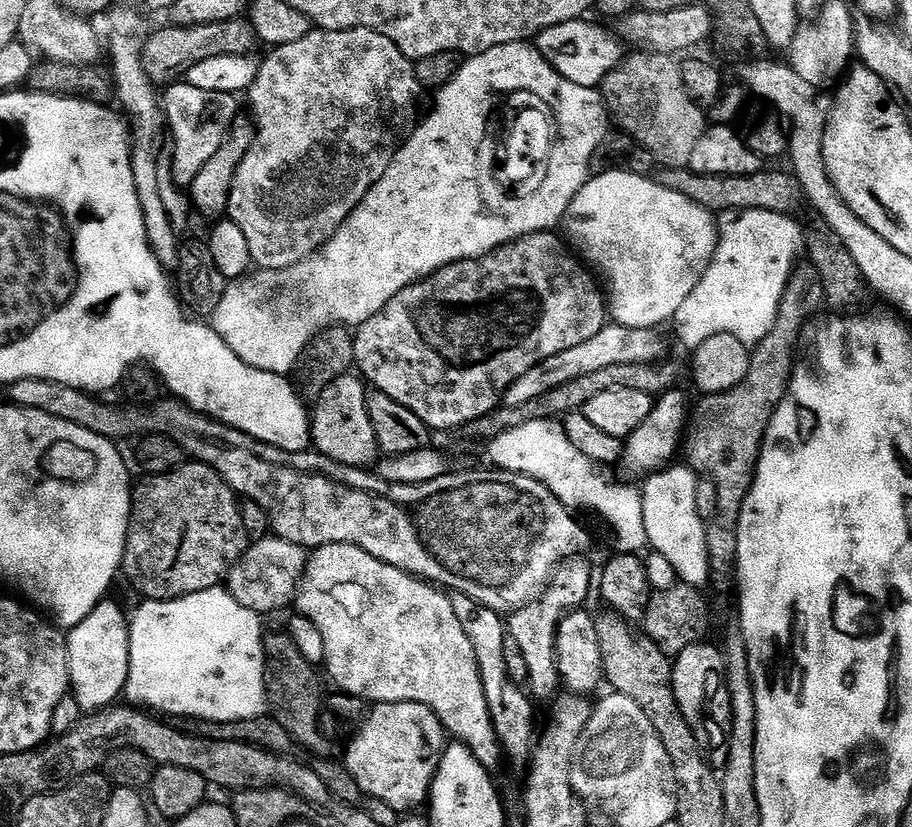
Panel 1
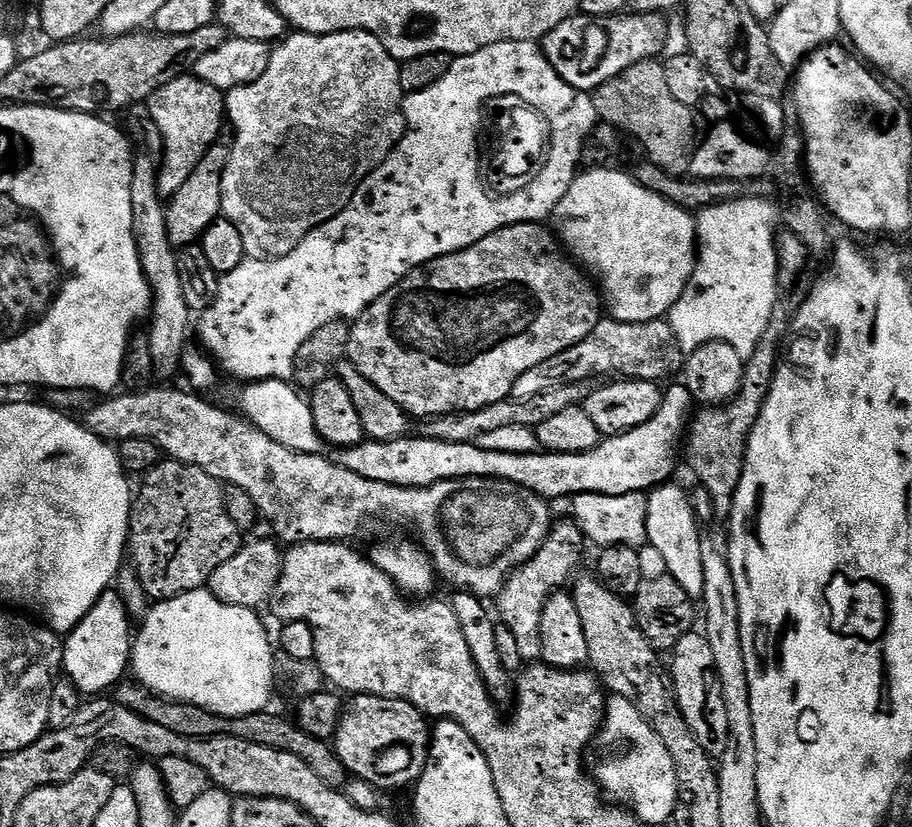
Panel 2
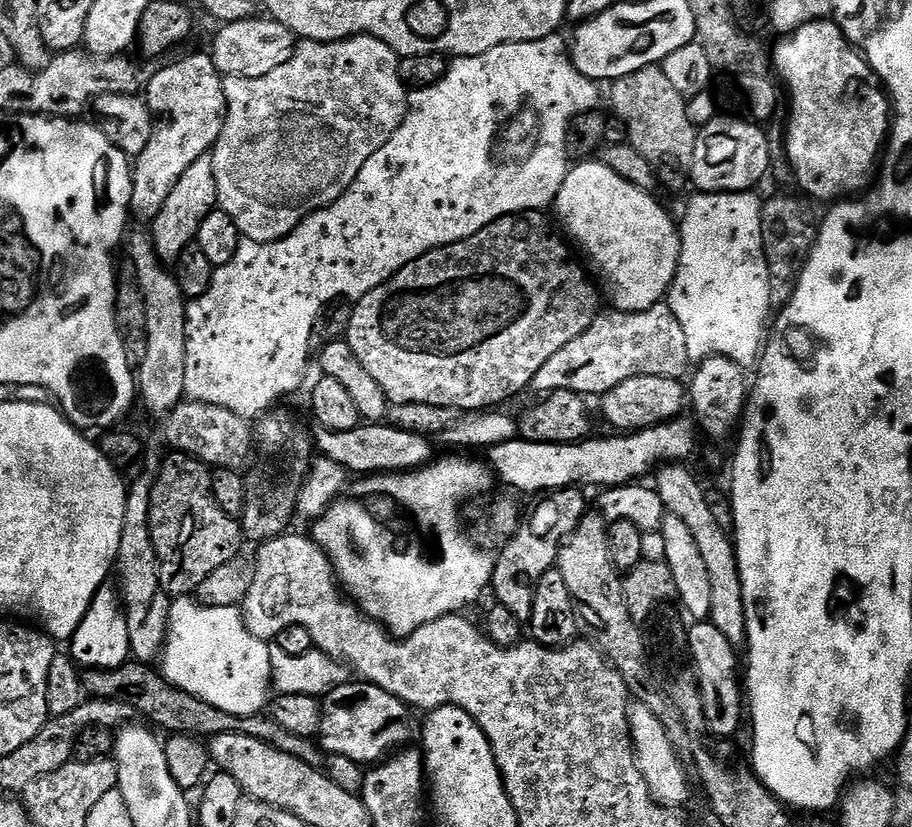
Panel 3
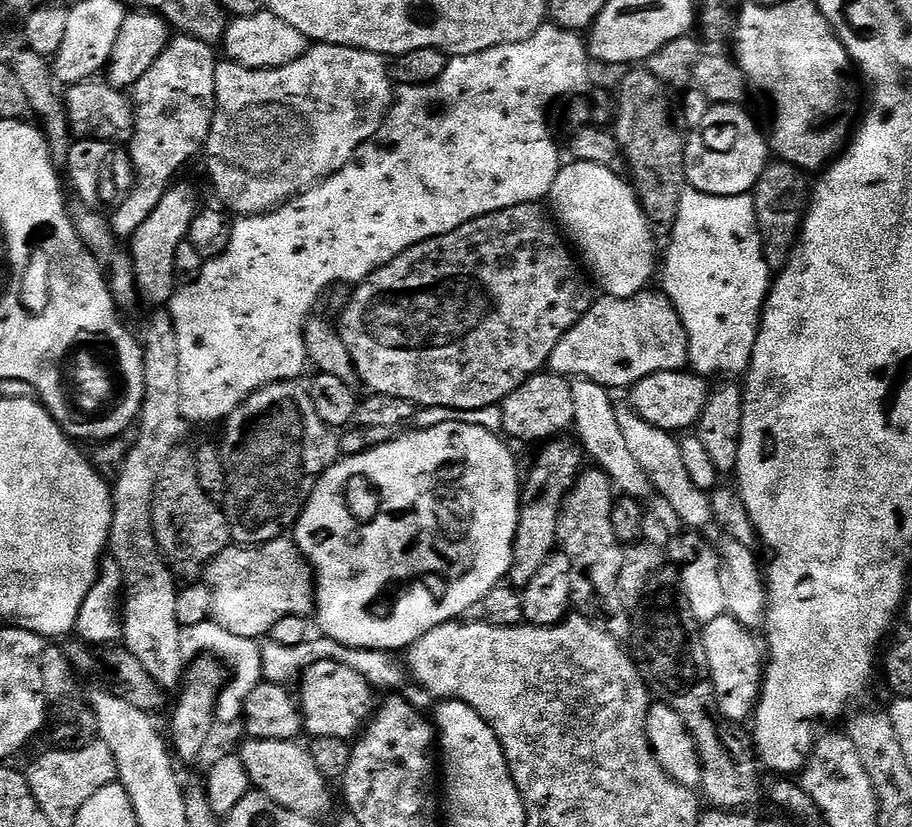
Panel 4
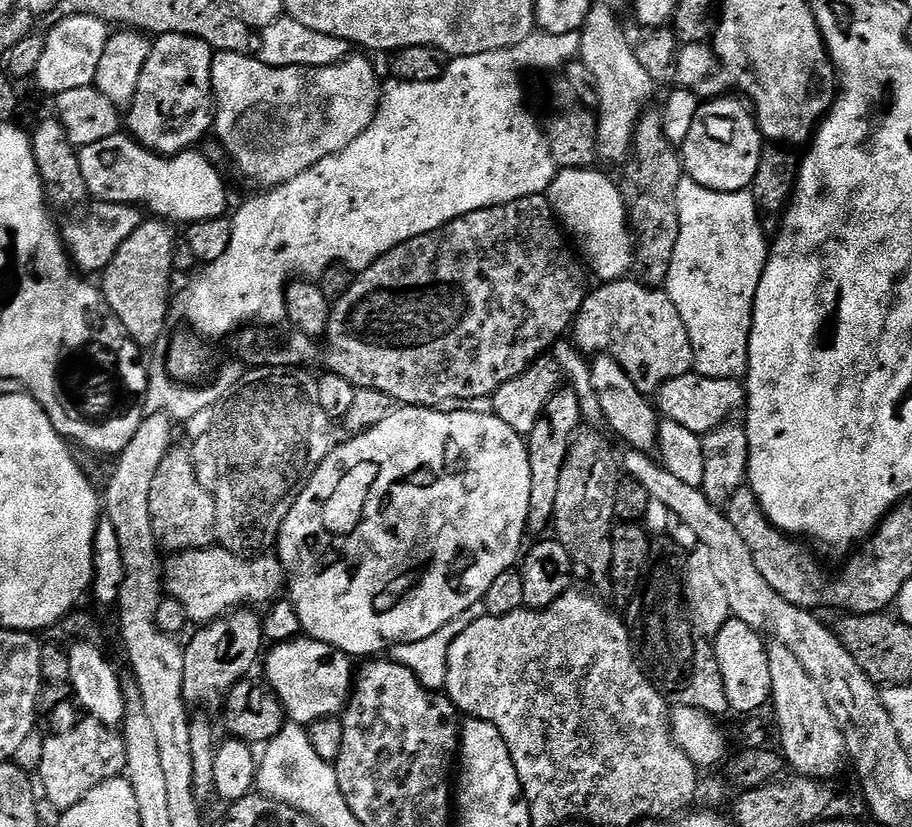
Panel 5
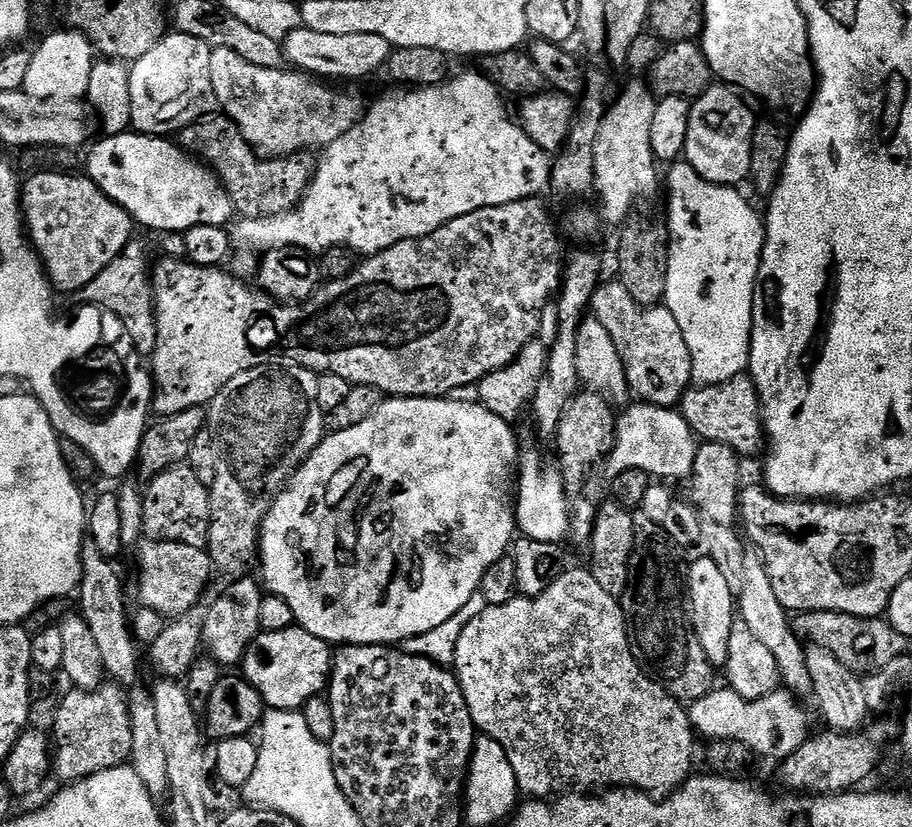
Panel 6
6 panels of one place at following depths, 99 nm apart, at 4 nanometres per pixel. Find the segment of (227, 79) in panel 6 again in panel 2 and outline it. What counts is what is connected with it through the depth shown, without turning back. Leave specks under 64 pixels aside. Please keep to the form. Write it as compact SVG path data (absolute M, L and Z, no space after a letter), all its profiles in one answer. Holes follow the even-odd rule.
M293 31L272 48L272 57L262 78L228 91L226 116L230 121L230 128L236 131L236 141L231 141L228 161L224 163L224 172L220 175L222 194L220 211L223 219L234 222L234 226L238 226L238 234L242 234L245 257L254 260L273 260L290 254L290 250L294 250L294 246L298 246L298 242L302 242L306 234L310 234L315 228L337 216L350 202L350 198L354 198L360 183L393 152L406 131L404 115L406 93L400 81L401 65L401 61L394 59L386 50L386 46L382 46L379 38L369 32L335 32L325 36L315 36L309 32Z

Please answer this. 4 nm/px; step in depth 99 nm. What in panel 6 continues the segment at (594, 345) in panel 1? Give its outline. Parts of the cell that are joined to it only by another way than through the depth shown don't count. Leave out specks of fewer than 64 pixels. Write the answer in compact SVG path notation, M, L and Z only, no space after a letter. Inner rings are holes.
M619 282L601 283L592 296L590 312L602 322L602 326L606 326L606 330L610 330L610 338L614 338L614 346L618 346L626 370L629 389L635 395L637 392L643 403L676 408L692 384L692 367L686 338L682 338L682 329L674 314L663 306L643 308L630 298L630 290Z

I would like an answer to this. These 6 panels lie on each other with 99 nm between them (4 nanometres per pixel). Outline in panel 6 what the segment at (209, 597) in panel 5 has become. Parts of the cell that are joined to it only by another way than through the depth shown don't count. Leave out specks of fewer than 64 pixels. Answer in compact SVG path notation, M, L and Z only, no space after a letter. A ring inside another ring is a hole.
M145 539L139 548L140 557L136 564L140 567L140 596L144 599L141 600L143 607L158 610L166 618L175 618L201 603L203 596L200 595L207 590L208 579L214 576L212 559L204 548L169 540L149 539Z

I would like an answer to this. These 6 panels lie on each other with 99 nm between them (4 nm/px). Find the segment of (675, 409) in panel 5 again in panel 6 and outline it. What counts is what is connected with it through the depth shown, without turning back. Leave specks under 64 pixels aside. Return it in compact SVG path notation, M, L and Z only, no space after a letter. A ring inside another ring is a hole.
M751 375L735 376L721 384L689 387L678 405L678 411L692 431L704 442L730 446L741 458L752 456L766 444L764 422L760 414L760 396Z

